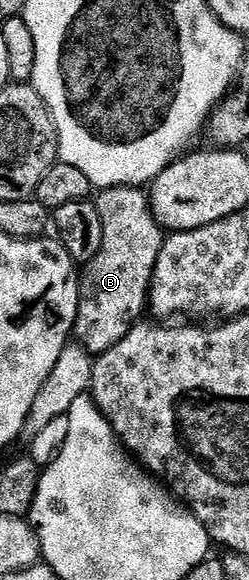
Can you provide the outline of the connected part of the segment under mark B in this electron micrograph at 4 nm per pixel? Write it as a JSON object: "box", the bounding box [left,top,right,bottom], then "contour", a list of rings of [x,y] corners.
{"box":[75,185,166,355],"contour":[[[120,185],[114,189],[103,189],[96,194],[95,204],[99,211],[99,220],[103,223],[103,247],[99,255],[91,259],[80,270],[81,294],[75,337],[79,344],[91,355],[100,355],[111,351],[138,324],[141,312],[146,312],[149,303],[149,288],[155,275],[155,263],[159,263],[159,251],[163,247],[166,234],[155,219],[153,208],[149,205],[149,194],[136,185]]]}

